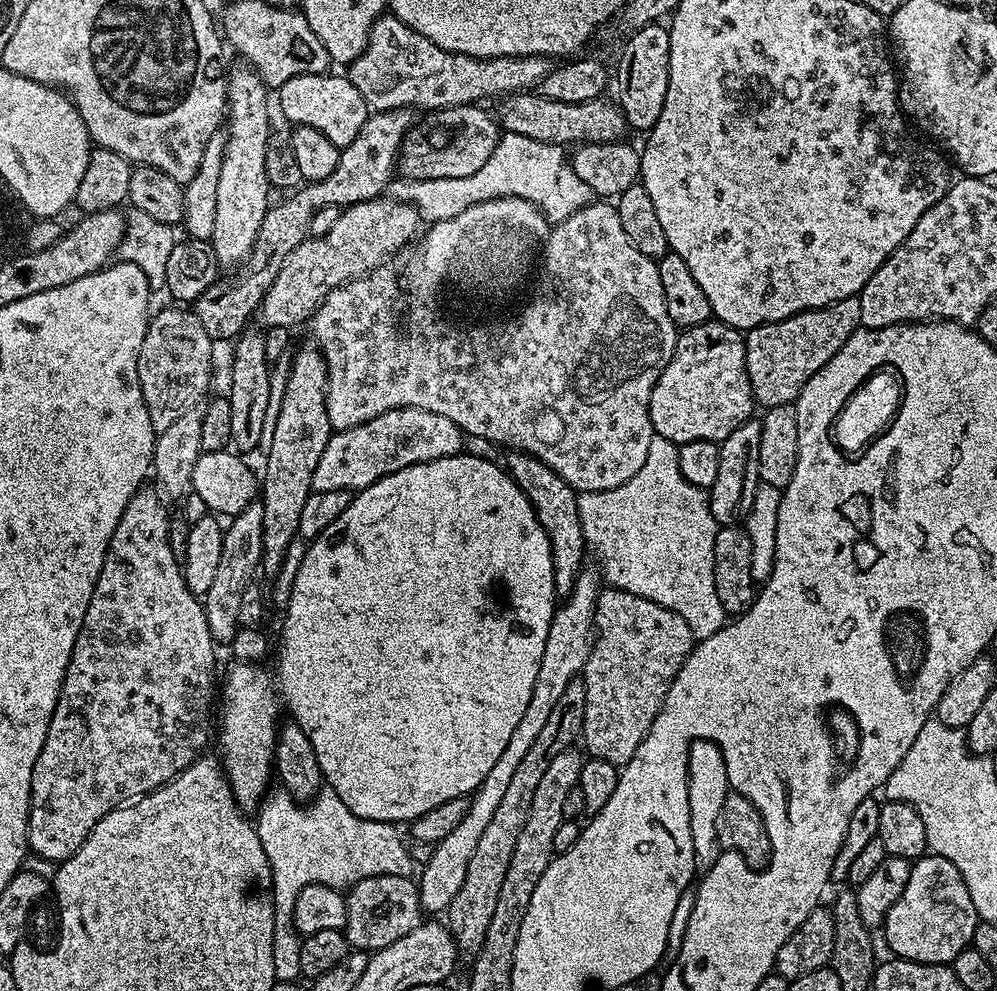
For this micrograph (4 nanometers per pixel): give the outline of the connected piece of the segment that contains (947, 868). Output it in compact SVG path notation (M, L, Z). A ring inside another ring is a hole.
M930 852L912 864L910 881L884 919L882 933L884 932L884 938L893 951L891 953L899 959L923 964L951 965L954 958L971 945L974 930L979 923L980 919L974 908L974 902L971 901L970 892L966 889L957 866L948 858L942 858L941 855Z

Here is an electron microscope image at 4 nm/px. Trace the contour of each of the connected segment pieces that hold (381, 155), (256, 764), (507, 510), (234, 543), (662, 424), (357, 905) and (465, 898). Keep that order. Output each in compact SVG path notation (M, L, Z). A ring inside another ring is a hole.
M395 108L389 112L372 112L367 122L358 130L358 138L348 148L340 149L338 170L330 178L305 183L295 189L281 204L273 203L258 226L258 238L247 260L231 273L228 281L217 282L208 288L194 302L194 311L200 317L206 334L213 341L220 339L235 341L236 337L249 327L248 320L260 311L265 294L274 286L282 262L298 250L300 243L310 236L312 216L326 206L335 204L347 206L377 199L394 179L398 168L400 143L414 123L414 116L407 108Z
M233 663L231 667L224 680L224 701L218 704L219 755L236 804L241 810L249 810L252 807L255 809L265 799L270 788L268 779L274 776L276 733L281 719L280 700L276 697L276 684L264 666Z
M467 454L438 458L434 462L422 462L414 466L406 466L406 470L398 470L394 474L384 476L378 482L371 484L369 488L361 488L353 495L352 504L322 530L315 540L307 545L305 557L302 558L298 572L294 577L293 588L290 590L289 602L283 609L284 629L280 632L280 661L276 664L276 684L280 687L280 696L288 707L291 719L302 730L306 730L306 738L310 738L310 746L314 746L314 754L318 758L318 766L324 775L324 784L338 794L338 798L358 818L367 820L381 820L387 824L396 824L405 820L411 822L417 820L422 814L434 810L434 806L442 806L442 802L450 802L450 798L459 796L467 797L479 788L480 783L490 774L494 762L506 750L506 742L510 742L510 734L518 727L522 714L526 711L526 705L530 703L530 694L534 694L534 678L538 678L538 666L542 666L542 650L546 650L546 634L550 630L552 615L558 607L558 597L554 586L554 562L550 550L550 538L548 533L540 530L540 523L534 514L532 504L524 499L524 495L518 491L515 484L511 483L507 475L498 470L499 467L482 458L472 457Z
M254 502L246 506L238 515L231 517L224 528L222 542L222 562L218 562L218 571L208 593L202 597L206 626L210 626L213 641L220 646L231 645L240 628L238 610L242 607L242 590L253 583L255 572L260 568L262 554L262 503Z
M713 318L707 324L685 328L679 333L676 349L670 362L662 370L650 398L650 422L657 436L674 442L677 446L695 440L723 442L738 426L753 419L754 401L750 378L746 374L746 350L741 329L732 328Z
M375 876L353 884L346 892L346 922L343 936L353 949L374 953L380 948L406 938L410 930L422 923L420 890L415 879L408 876Z
M577 678L566 686L566 690L558 698L550 718L546 718L546 726L542 726L538 738L534 738L534 746L526 750L526 758L518 762L518 770L514 770L510 787L502 794L502 802L498 802L498 810L486 822L486 830L482 838L478 838L478 846L474 854L470 854L470 866L466 866L466 882L462 882L462 890L454 894L454 902L446 910L446 927L452 933L456 943L456 951L461 957L474 958L478 950L482 950L482 942L486 942L486 930L494 918L494 910L498 906L498 890L502 890L502 881L506 879L506 870L510 867L510 857L514 855L514 846L518 846L518 834L522 834L522 826L526 826L526 814L530 814L530 802L534 802L534 790L538 790L538 781L550 762L558 758L558 754L569 751L572 744L581 739L586 714L586 690L583 679Z

